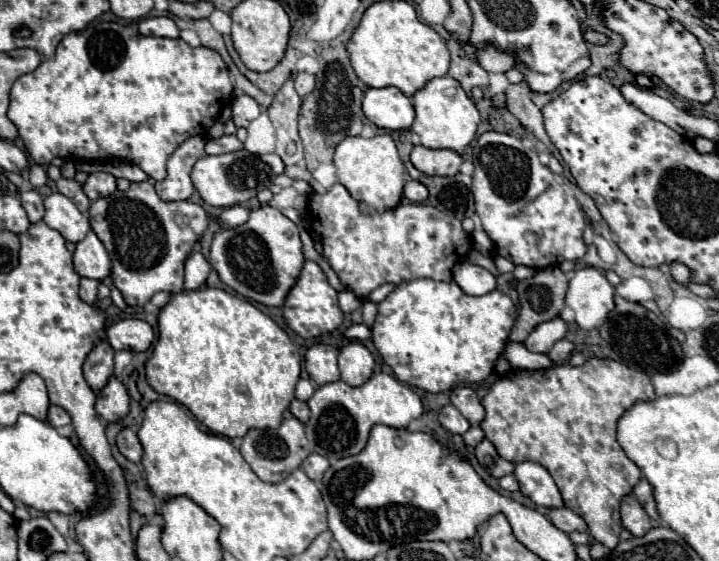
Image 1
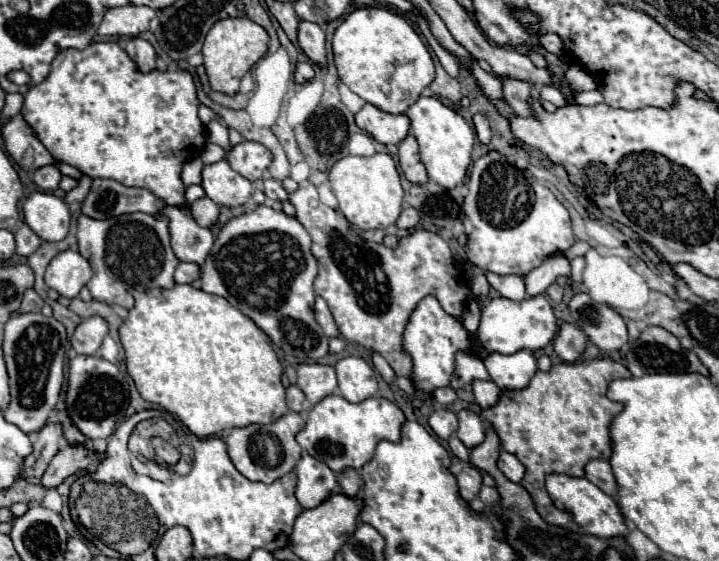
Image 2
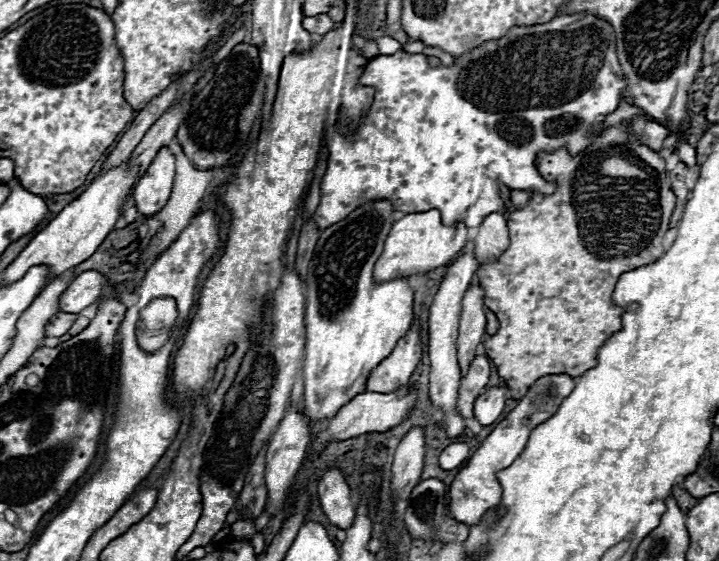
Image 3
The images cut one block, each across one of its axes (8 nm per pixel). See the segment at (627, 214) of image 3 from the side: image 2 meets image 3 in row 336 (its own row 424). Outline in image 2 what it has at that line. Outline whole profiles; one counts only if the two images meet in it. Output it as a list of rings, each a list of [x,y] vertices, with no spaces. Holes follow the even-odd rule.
[[[596,358],[590,362],[578,362],[578,364],[554,364],[548,372],[536,372],[534,378],[530,380],[530,386],[524,390],[506,390],[500,394],[500,400],[492,406],[482,410],[482,420],[492,426],[500,438],[500,448],[514,454],[526,468],[526,474],[522,478],[522,486],[530,492],[538,514],[552,526],[562,526],[570,530],[578,530],[578,526],[572,522],[572,516],[554,508],[546,488],[544,488],[544,478],[546,474],[558,472],[558,474],[568,474],[568,476],[584,476],[584,466],[586,462],[594,458],[608,460],[610,458],[610,422],[614,416],[622,410],[618,402],[612,402],[606,398],[606,388],[612,380],[616,378],[628,378],[630,372],[624,364],[612,360],[612,358]]]

